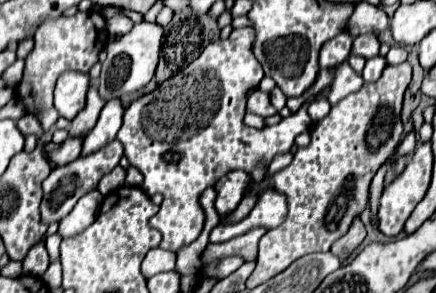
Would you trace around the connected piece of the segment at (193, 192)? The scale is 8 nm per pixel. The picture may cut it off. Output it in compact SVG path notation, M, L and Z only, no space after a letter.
M245 27L233 29L229 39L225 41L209 43L191 65L187 65L183 71L161 83L161 87L157 87L155 91L135 99L123 115L123 125L117 133L117 139L123 143L125 157L129 159L129 163L135 165L145 177L141 189L147 195L163 195L161 209L157 215L149 219L149 225L161 231L161 247L167 251L179 251L191 245L201 235L205 225L205 211L199 203L199 197L207 187L215 185L223 175L227 175L233 169L251 173L257 167L267 167L275 155L289 153L293 147L293 139L299 133L309 131L311 127L311 119L307 115L309 101L305 101L297 113L289 115L287 119L283 119L283 123L277 123L273 127L255 129L243 125L247 95L251 89L257 89L259 81L263 79L261 63L257 63L251 51L253 37L255 33L249 27Z

